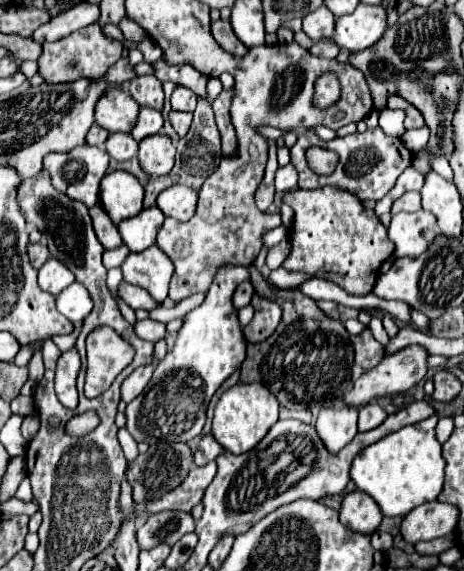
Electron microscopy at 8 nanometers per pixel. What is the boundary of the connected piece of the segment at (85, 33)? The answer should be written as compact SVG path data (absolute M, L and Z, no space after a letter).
M89 24L57 42L45 42L43 54L39 58L39 74L45 76L47 82L73 82L83 76L99 80L105 76L107 68L121 58L121 52L123 46L117 46L117 42L107 38L97 24Z

